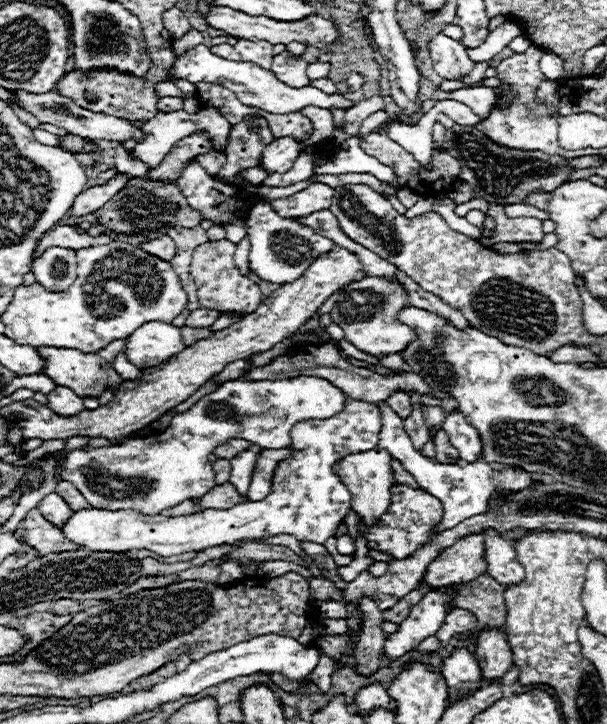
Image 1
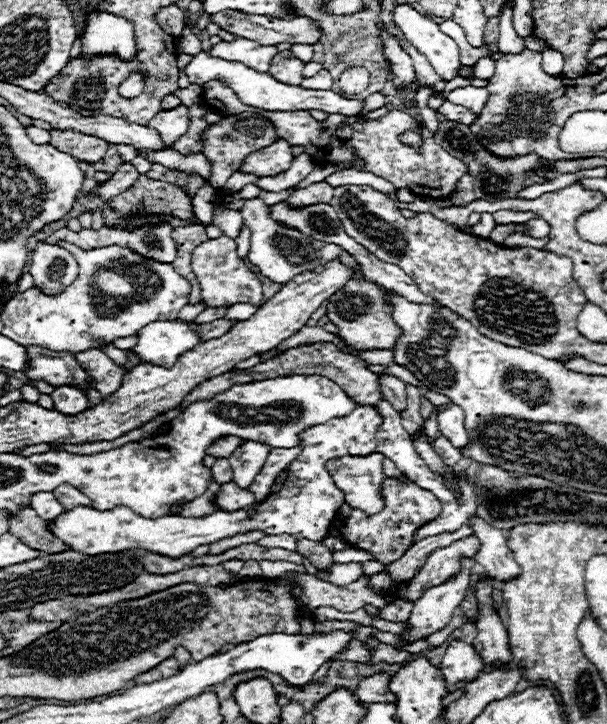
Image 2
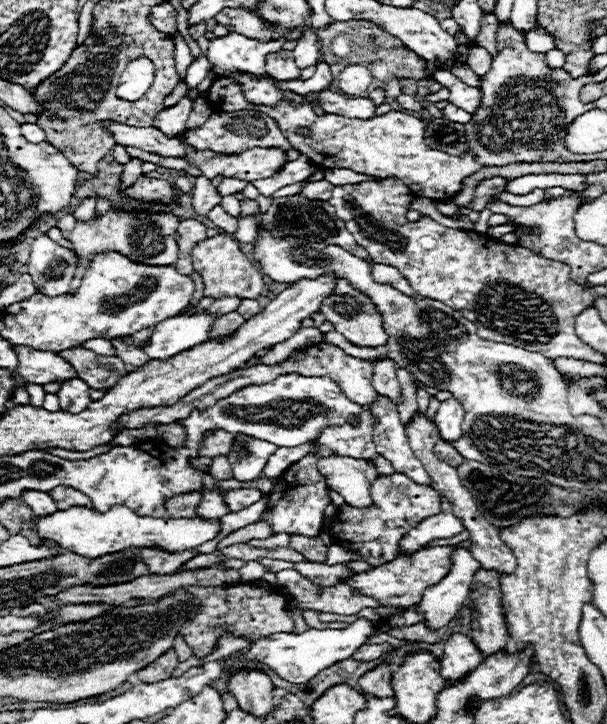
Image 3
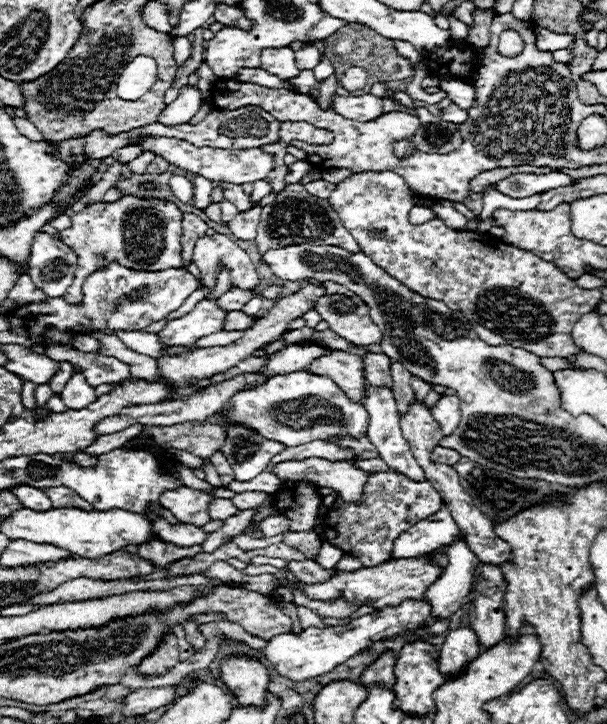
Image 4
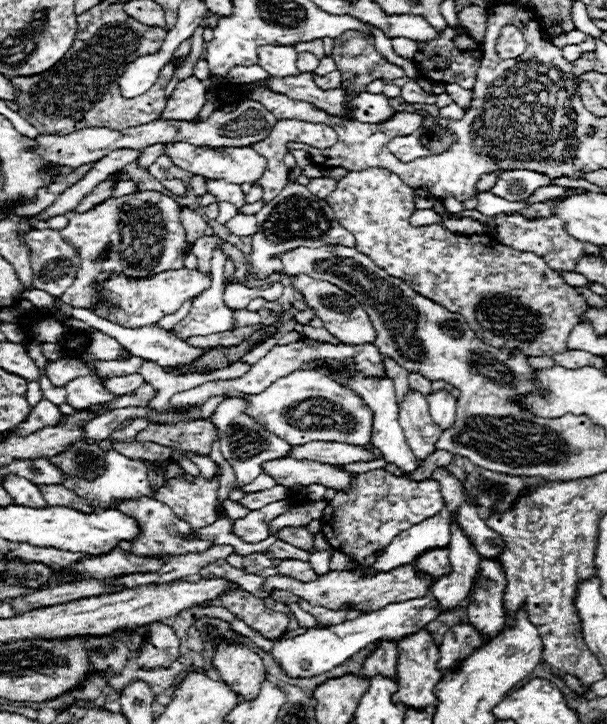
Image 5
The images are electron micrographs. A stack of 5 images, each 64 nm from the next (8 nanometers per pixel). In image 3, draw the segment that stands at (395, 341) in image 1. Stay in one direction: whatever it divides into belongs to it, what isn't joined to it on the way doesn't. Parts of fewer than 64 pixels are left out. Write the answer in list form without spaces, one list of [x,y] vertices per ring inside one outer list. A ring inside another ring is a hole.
[[[346,280],[338,282],[334,294],[330,298],[326,298],[326,302],[322,302],[322,310],[320,312],[324,314],[324,318],[328,322],[334,324],[334,330],[340,332],[354,346],[376,348],[376,346],[386,346],[386,342],[388,342],[388,334],[384,332],[382,316],[376,310],[376,306],[372,304],[372,300],[364,292],[352,288]]]

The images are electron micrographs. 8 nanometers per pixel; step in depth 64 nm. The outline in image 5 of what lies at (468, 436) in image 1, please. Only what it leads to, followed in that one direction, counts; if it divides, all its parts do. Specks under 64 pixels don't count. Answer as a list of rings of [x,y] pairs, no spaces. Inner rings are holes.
[[[444,390],[430,394],[428,396],[428,406],[430,406],[430,414],[434,418],[434,422],[438,422],[438,426],[442,430],[450,430],[456,422],[456,398]]]

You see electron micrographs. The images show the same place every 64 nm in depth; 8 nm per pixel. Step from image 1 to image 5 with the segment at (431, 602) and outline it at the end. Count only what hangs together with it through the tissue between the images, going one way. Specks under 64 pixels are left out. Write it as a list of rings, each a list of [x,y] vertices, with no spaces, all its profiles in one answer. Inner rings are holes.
[[[456,522],[452,526],[448,558],[452,566],[450,574],[442,576],[438,582],[430,586],[430,594],[438,600],[442,612],[460,606],[468,598],[480,562],[478,552],[470,544],[468,536],[456,526]]]

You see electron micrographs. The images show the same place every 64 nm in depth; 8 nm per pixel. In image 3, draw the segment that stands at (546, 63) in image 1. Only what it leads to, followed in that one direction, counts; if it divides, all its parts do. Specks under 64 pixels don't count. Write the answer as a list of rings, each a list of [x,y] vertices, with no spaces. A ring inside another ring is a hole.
[[[550,50],[550,52],[546,52],[546,62],[550,64],[550,68],[562,68],[564,66],[564,62],[566,62],[566,56],[564,56],[564,52],[562,50]]]

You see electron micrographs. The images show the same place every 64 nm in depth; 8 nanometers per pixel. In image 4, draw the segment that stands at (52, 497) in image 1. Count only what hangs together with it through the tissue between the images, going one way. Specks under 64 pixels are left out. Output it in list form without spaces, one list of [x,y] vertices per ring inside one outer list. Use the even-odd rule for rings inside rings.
[[[18,486],[12,490],[12,494],[30,510],[36,510],[36,512],[44,512],[44,510],[50,510],[54,508],[50,498],[38,490],[38,488],[32,488],[32,486]]]

